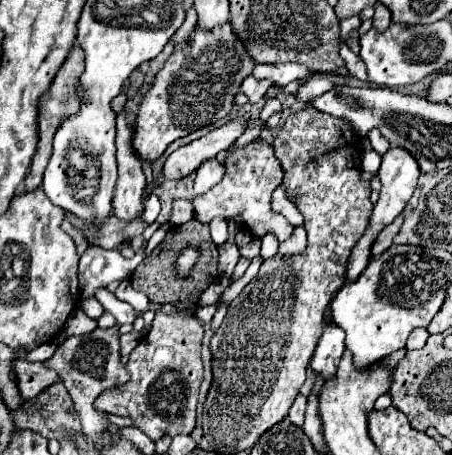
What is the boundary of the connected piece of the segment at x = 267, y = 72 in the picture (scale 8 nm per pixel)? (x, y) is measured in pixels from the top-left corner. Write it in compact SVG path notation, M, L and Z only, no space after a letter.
M257 64L253 70L255 78L269 78L275 84L287 86L295 78L311 78L315 72L301 64Z

